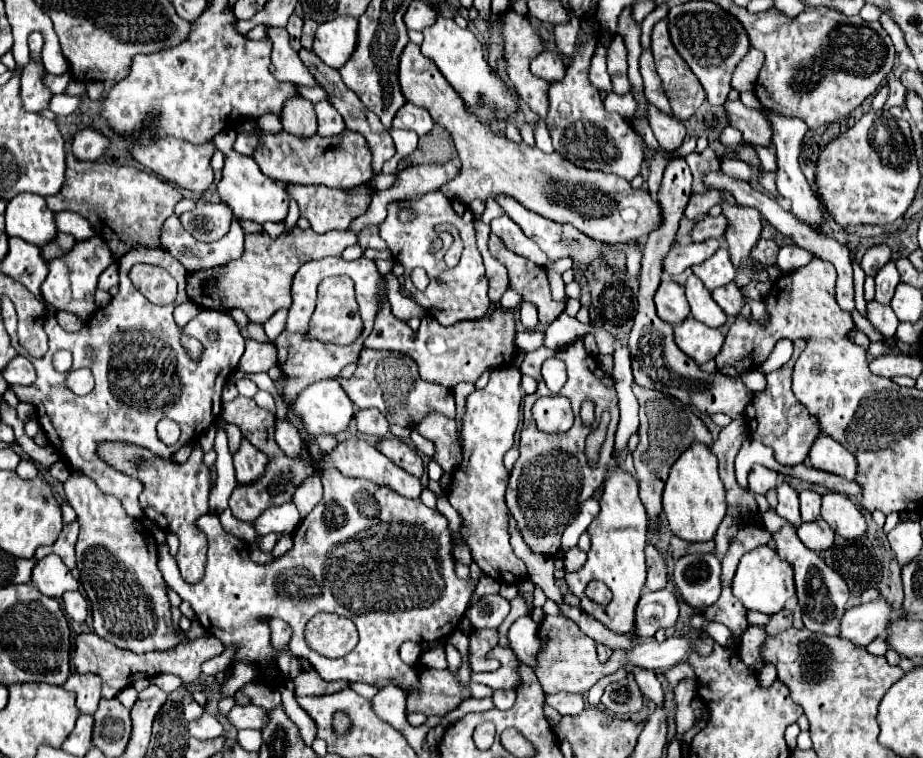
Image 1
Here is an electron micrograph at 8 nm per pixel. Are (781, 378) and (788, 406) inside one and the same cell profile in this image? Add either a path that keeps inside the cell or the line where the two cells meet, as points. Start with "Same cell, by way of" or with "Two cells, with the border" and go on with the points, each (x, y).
Same cell, by way of (786, 384)

